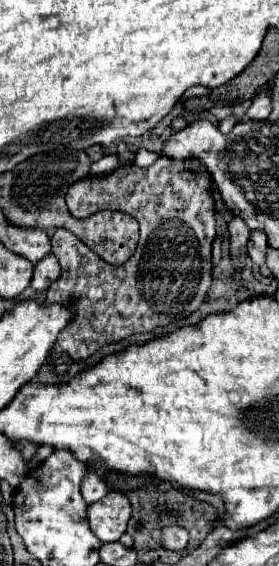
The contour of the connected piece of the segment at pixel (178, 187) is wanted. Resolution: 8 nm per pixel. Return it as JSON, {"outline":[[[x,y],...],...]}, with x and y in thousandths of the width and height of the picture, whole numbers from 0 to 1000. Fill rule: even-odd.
{"outline":[[[566,279],[552,293],[495,297],[487,290],[437,290],[387,311],[315,311],[258,332],[244,332],[237,360],[265,385],[315,385],[358,371],[430,371],[466,378],[502,392],[502,428],[473,456],[437,470],[394,470],[358,459],[323,438],[287,431],[258,410],[208,403],[186,417],[186,449],[222,470],[222,488],[165,516],[158,537],[251,537],[272,534],[272,551],[258,569],[208,590],[194,615],[179,618],[172,643],[194,643],[222,625],[244,625],[258,636],[308,636],[337,629],[373,608],[444,601],[473,590],[545,587],[588,580],[645,562],[674,562],[710,551],[731,534],[753,502],[760,502],[760,428],[774,420],[774,385],[767,385],[767,353],[760,353],[760,314],[746,300],[695,279],[681,283],[581,283]]]}

